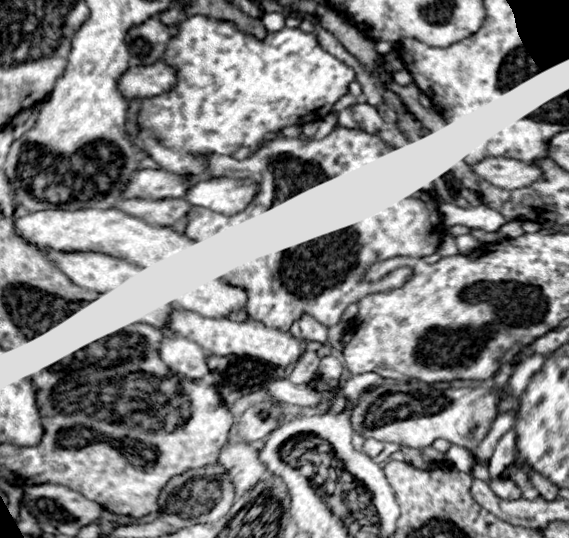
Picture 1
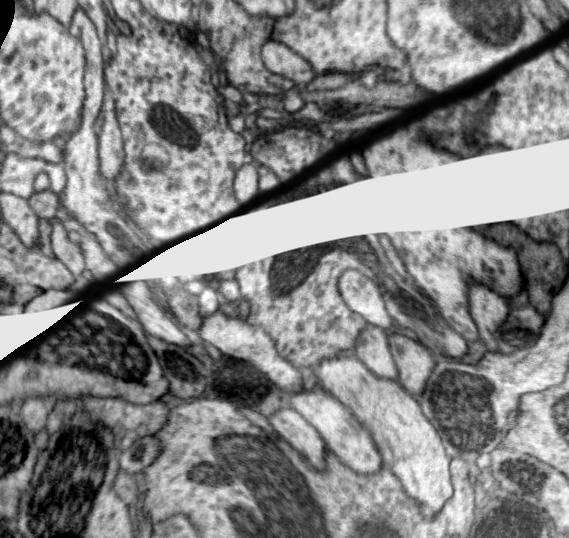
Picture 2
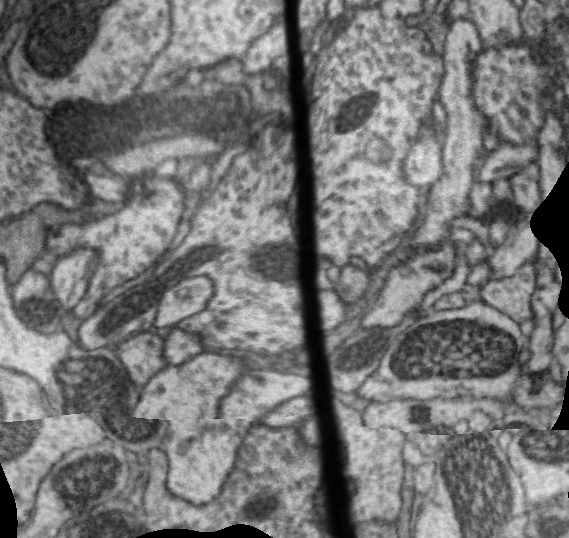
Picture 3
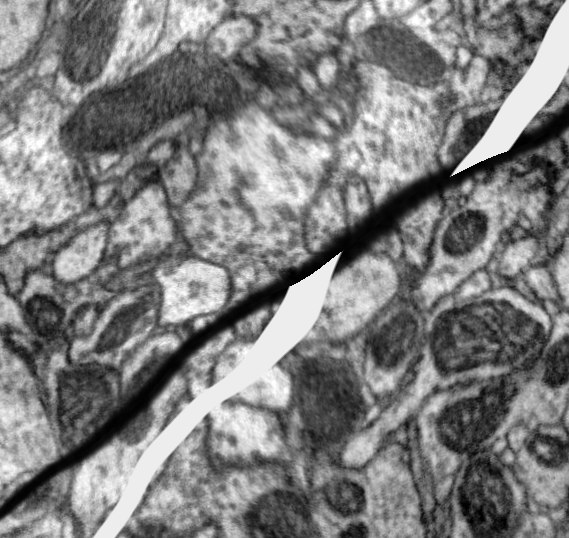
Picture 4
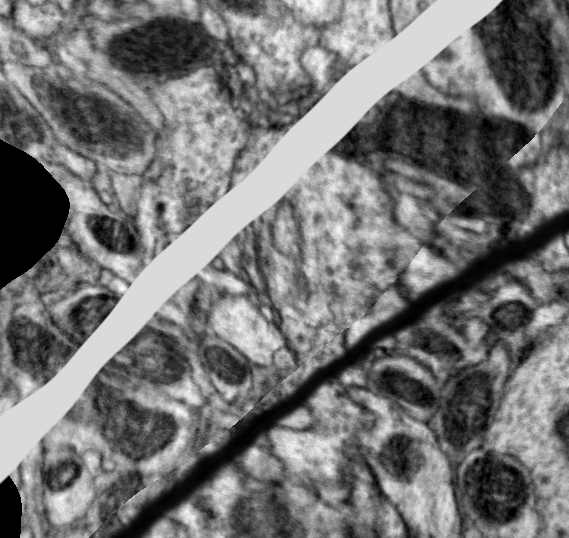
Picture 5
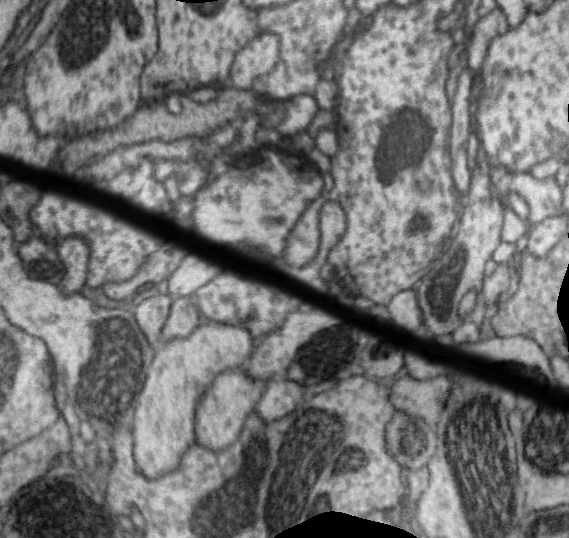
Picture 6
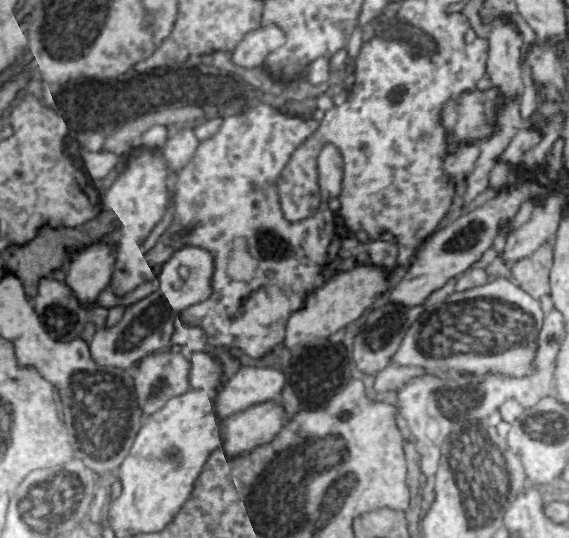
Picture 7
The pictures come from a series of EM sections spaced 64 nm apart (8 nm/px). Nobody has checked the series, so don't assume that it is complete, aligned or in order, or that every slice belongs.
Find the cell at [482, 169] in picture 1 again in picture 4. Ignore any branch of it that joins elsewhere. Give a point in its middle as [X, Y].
[224, 41]

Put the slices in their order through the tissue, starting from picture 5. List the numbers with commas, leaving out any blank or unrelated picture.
5, 4, 7, 3, 2, 6, 1

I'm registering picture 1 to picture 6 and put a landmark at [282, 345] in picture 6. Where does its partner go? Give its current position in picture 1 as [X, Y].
[228, 338]

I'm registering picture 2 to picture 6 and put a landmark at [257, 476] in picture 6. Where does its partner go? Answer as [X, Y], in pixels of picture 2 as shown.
[334, 507]

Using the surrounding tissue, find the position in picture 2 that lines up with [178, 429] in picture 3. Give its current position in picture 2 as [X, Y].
[436, 450]

